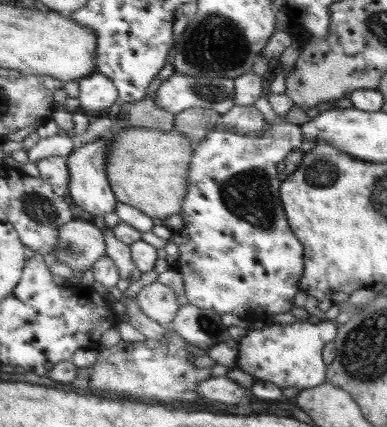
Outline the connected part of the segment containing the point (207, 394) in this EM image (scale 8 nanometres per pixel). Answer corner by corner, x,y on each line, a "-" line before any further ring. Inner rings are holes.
226,376
211,377
199,383
198,396
206,401
219,401
229,406
237,404
253,404
254,397
251,391
246,390
237,382

